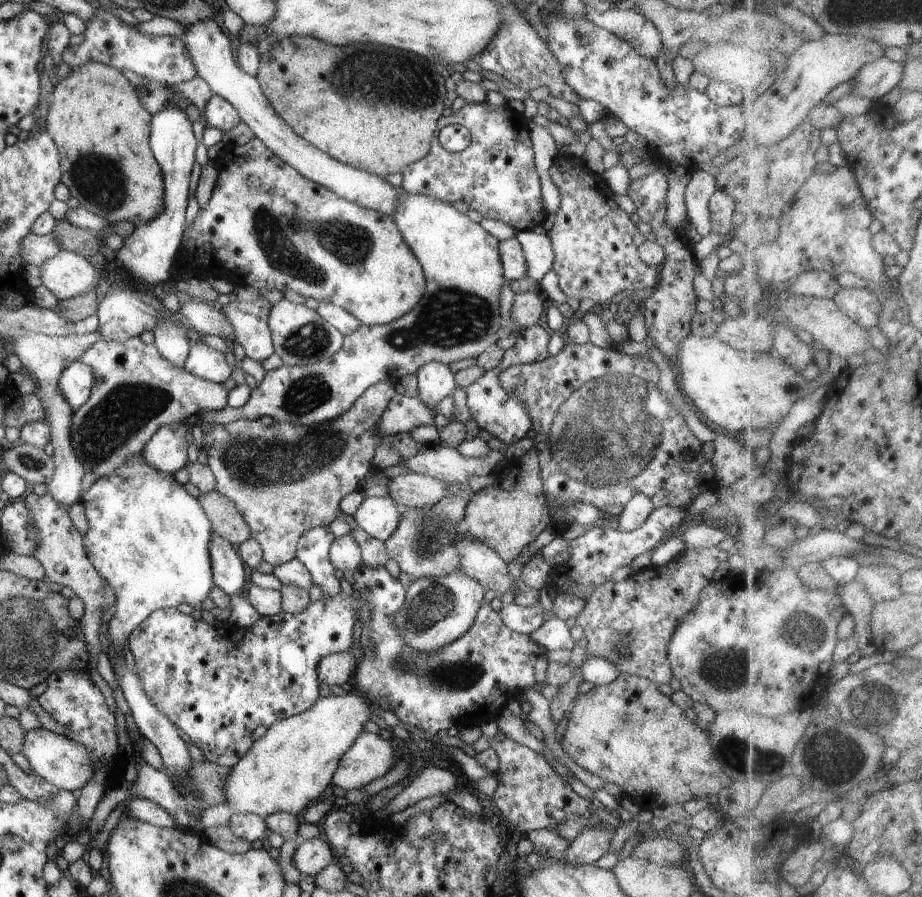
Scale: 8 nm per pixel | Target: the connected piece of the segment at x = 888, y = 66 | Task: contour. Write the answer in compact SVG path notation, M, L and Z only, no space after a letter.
M888 58L867 64L856 76L853 92L861 97L878 100L898 88L906 76L906 64Z

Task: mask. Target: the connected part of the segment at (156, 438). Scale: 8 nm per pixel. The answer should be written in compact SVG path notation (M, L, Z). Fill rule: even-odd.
M187 422L164 425L150 437L141 454L150 467L174 475L188 463L191 439L187 433L191 431Z

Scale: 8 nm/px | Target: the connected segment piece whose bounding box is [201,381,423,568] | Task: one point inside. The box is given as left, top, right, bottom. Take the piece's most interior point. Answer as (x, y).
(284, 479)

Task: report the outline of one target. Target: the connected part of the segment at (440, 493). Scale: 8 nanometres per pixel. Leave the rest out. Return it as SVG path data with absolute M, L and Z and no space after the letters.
M409 473L389 479L390 497L406 508L422 510L440 502L449 489L447 482L423 475Z

